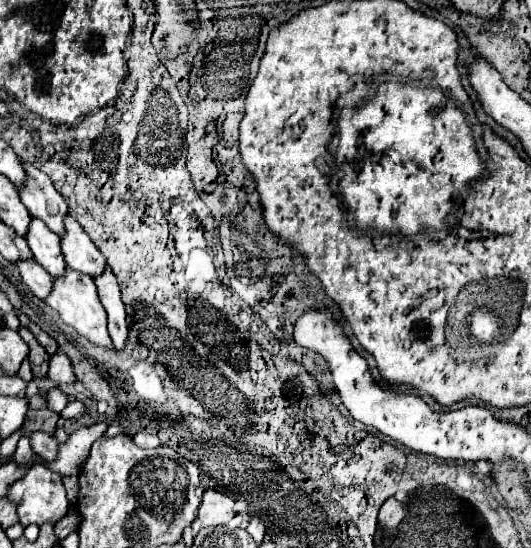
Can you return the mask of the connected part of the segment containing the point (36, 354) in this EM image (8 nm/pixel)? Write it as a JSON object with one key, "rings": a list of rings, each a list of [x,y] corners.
{"rings":[[[20,326],[20,336],[22,336],[22,340],[30,346],[30,354],[28,354],[28,358],[30,358],[30,366],[32,366],[34,376],[36,376],[36,378],[46,376],[46,372],[48,372],[48,358],[50,358],[48,352],[36,342],[36,338],[28,332],[28,328]]]}

